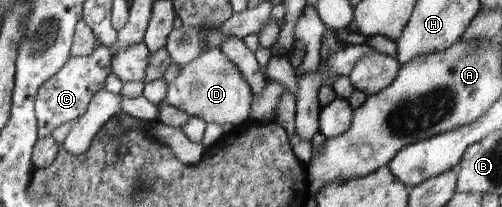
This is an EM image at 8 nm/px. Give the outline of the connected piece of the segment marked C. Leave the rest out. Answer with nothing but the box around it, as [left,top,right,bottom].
[36,45,115,139]

